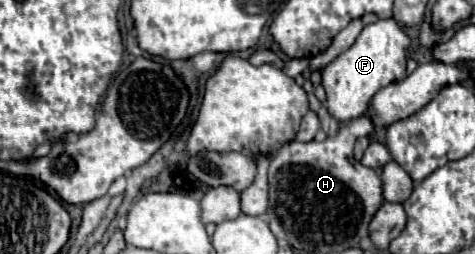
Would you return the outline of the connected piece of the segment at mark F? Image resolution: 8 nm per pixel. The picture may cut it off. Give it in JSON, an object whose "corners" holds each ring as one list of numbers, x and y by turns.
{"corners":[[379,19,371,25,365,25,355,43,337,55,323,71,323,87,327,93,327,109,329,113,339,119,341,123,361,117,369,109,371,97,381,89,405,77,405,63,407,63,407,49,409,49,409,35,405,29,393,19]]}

